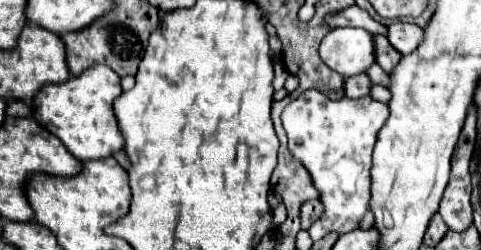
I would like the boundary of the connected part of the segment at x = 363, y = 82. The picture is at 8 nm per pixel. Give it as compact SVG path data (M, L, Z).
M356 75L356 77L350 77L346 79L346 95L348 97L364 97L364 95L370 95L370 77L368 75Z

